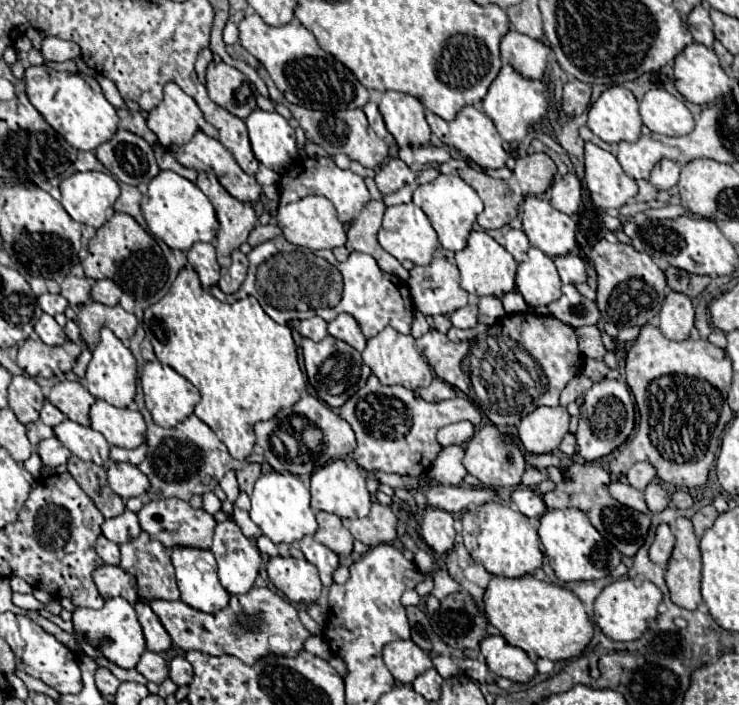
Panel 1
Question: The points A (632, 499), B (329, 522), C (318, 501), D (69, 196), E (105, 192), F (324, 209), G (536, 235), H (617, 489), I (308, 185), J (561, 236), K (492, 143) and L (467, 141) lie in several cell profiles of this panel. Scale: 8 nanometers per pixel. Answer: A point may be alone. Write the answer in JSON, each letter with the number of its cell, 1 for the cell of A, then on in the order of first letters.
{"A":1,"B":2,"C":3,"D":4,"E":4,"F":5,"G":6,"H":1,"I":7,"J":6,"K":8,"L":8}

